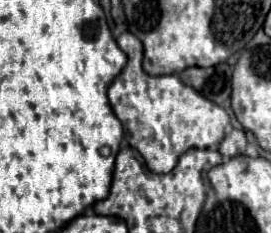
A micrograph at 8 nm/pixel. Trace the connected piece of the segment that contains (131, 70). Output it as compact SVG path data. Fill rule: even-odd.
M129 31L117 37L117 45L127 53L129 61L109 87L109 103L113 113L123 123L127 143L141 153L145 165L153 173L171 173L177 159L187 149L217 147L229 125L229 115L223 107L207 101L195 89L181 83L177 75L151 77L143 71L143 43Z

